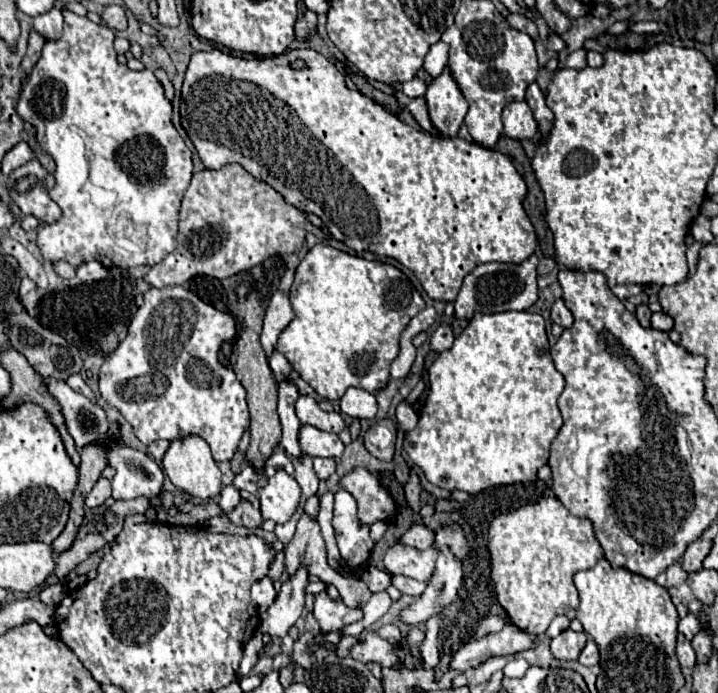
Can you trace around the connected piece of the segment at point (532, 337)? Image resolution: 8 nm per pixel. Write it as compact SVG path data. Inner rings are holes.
M505 311L505 313L495 313L495 315L475 313L473 319L469 321L469 325L455 339L453 347L447 349L447 351L441 351L439 357L429 367L429 391L427 391L427 399L425 399L425 405L423 405L423 415L419 415L417 427L405 433L403 449L407 451L413 465L421 467L421 471L425 473L425 477L433 485L437 485L441 489L447 489L447 491L467 491L469 495L479 495L479 493L483 493L483 491L487 491L491 487L535 481L537 471L543 465L547 465L551 443L553 443L553 439L557 437L557 433L559 433L559 429L563 425L561 413L557 409L557 397L561 395L563 387L565 387L565 379L561 377L561 373L555 369L555 365L551 361L547 333L545 333L545 319L541 315L529 313L529 311Z

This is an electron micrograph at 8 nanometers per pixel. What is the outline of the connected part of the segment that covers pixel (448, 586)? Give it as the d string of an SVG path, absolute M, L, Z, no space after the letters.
M441 547L435 573L423 597L405 609L401 613L401 619L405 623L421 623L421 621L427 621L433 613L445 611L447 605L457 597L461 579L463 579L461 561L451 553L449 547Z

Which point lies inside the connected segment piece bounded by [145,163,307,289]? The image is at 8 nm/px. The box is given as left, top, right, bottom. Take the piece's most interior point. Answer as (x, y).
(229, 222)

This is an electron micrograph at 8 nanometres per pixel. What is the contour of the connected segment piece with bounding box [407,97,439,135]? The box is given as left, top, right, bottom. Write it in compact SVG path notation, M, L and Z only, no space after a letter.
M423 97L411 99L411 103L407 105L407 109L413 113L413 117L417 119L417 123L431 135L439 135L439 131L433 127L431 119L429 119L429 111L427 111L427 101Z

